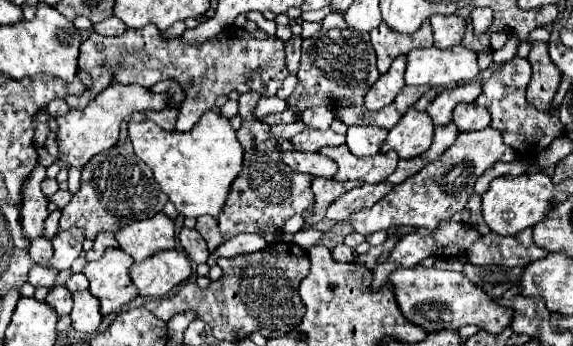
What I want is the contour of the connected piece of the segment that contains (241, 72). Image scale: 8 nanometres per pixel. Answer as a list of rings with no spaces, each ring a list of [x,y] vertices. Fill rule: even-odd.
[[[153,24],[141,30],[127,30],[123,36],[111,36],[111,38],[91,32],[89,38],[81,44],[79,68],[91,74],[93,86],[87,88],[85,94],[81,96],[65,98],[69,108],[77,108],[77,110],[83,110],[93,96],[97,96],[113,82],[141,84],[145,88],[151,88],[159,80],[167,80],[167,78],[179,80],[179,84],[185,88],[185,100],[179,108],[179,118],[175,124],[175,130],[179,132],[191,130],[197,124],[197,120],[203,116],[203,112],[211,110],[219,96],[229,96],[233,90],[237,90],[237,84],[247,82],[249,90],[255,90],[261,96],[275,96],[285,76],[289,74],[285,66],[283,42],[277,36],[269,36],[263,30],[255,30],[253,34],[239,32],[235,30],[235,26],[223,28],[213,40],[203,42],[199,46],[187,46],[187,44],[181,46],[177,38],[161,40],[161,32]]]

